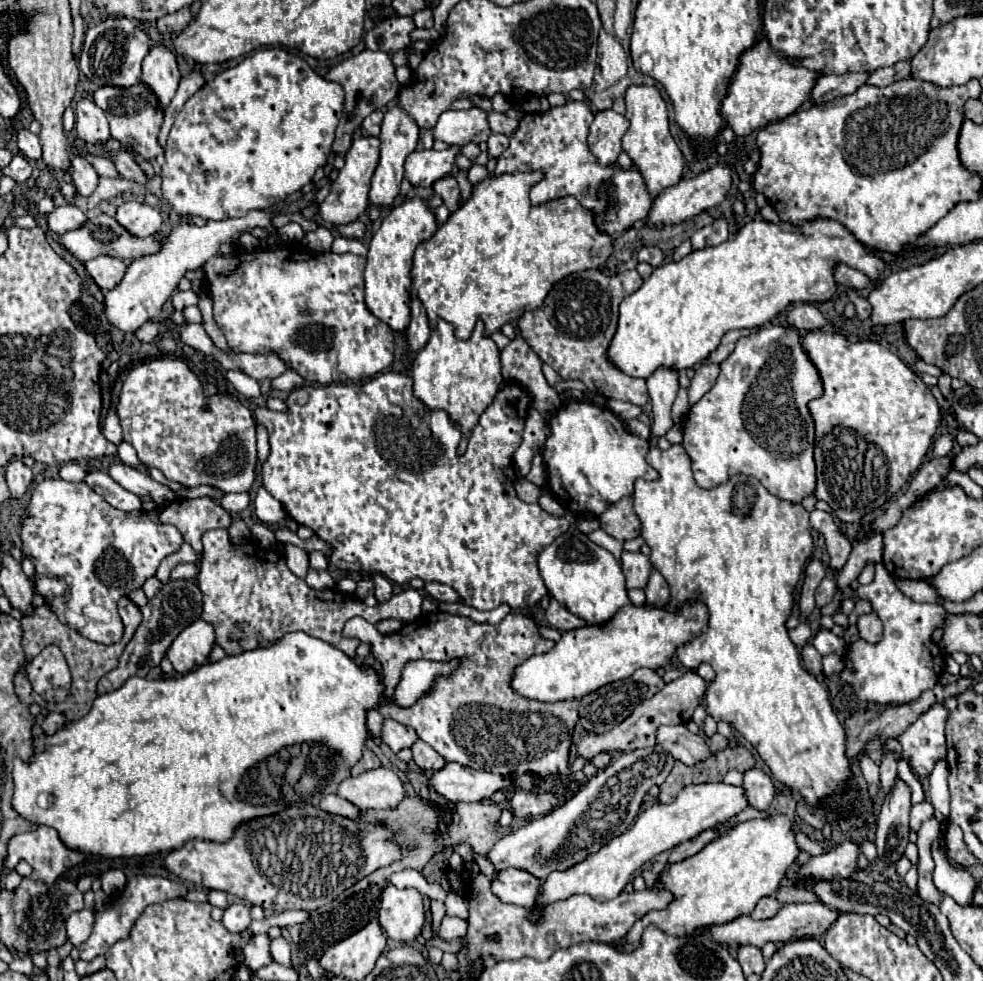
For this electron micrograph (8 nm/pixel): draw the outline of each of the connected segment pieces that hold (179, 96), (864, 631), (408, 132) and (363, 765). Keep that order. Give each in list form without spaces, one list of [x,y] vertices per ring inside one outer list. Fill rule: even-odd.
[[[192,72],[188,76],[184,76],[180,80],[180,86],[176,90],[176,96],[174,100],[170,102],[170,106],[164,110],[164,122],[162,122],[162,128],[160,128],[160,134],[158,134],[158,144],[164,148],[166,146],[166,138],[168,138],[168,132],[170,132],[170,126],[174,122],[174,118],[178,116],[178,112],[182,110],[184,102],[194,96],[200,88],[204,86],[204,78],[200,72]]]
[[[874,612],[862,614],[858,618],[858,632],[860,632],[862,640],[878,642],[882,638],[882,622],[878,620],[878,616]]]
[[[392,106],[386,114],[384,114],[384,122],[382,122],[382,134],[380,134],[380,162],[378,168],[372,176],[372,188],[370,188],[370,206],[378,208],[390,208],[392,202],[396,200],[396,196],[400,194],[400,185],[404,178],[404,162],[406,158],[414,152],[416,144],[418,144],[418,132],[420,128],[414,124],[412,118],[406,116],[406,112],[402,112],[402,108]]]
[[[364,748],[364,754],[362,754],[362,758],[352,766],[352,776],[360,776],[362,772],[368,772],[368,770],[374,770],[374,768],[380,768],[382,766],[382,762],[380,762],[380,758],[370,750],[370,748]]]

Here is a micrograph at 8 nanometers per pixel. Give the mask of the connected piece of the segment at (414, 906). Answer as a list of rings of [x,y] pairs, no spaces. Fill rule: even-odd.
[[[388,886],[381,894],[381,904],[378,910],[378,919],[388,938],[396,942],[412,942],[418,938],[422,926],[424,926],[424,898],[416,888],[396,888]]]

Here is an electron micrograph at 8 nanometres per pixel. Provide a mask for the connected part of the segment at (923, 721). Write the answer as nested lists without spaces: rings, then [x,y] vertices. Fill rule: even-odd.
[[[934,704],[898,736],[904,760],[920,780],[932,774],[936,762],[946,760],[946,716],[948,710],[942,704]]]

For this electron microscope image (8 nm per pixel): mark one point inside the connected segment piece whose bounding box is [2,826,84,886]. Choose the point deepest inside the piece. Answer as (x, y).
(41, 848)

